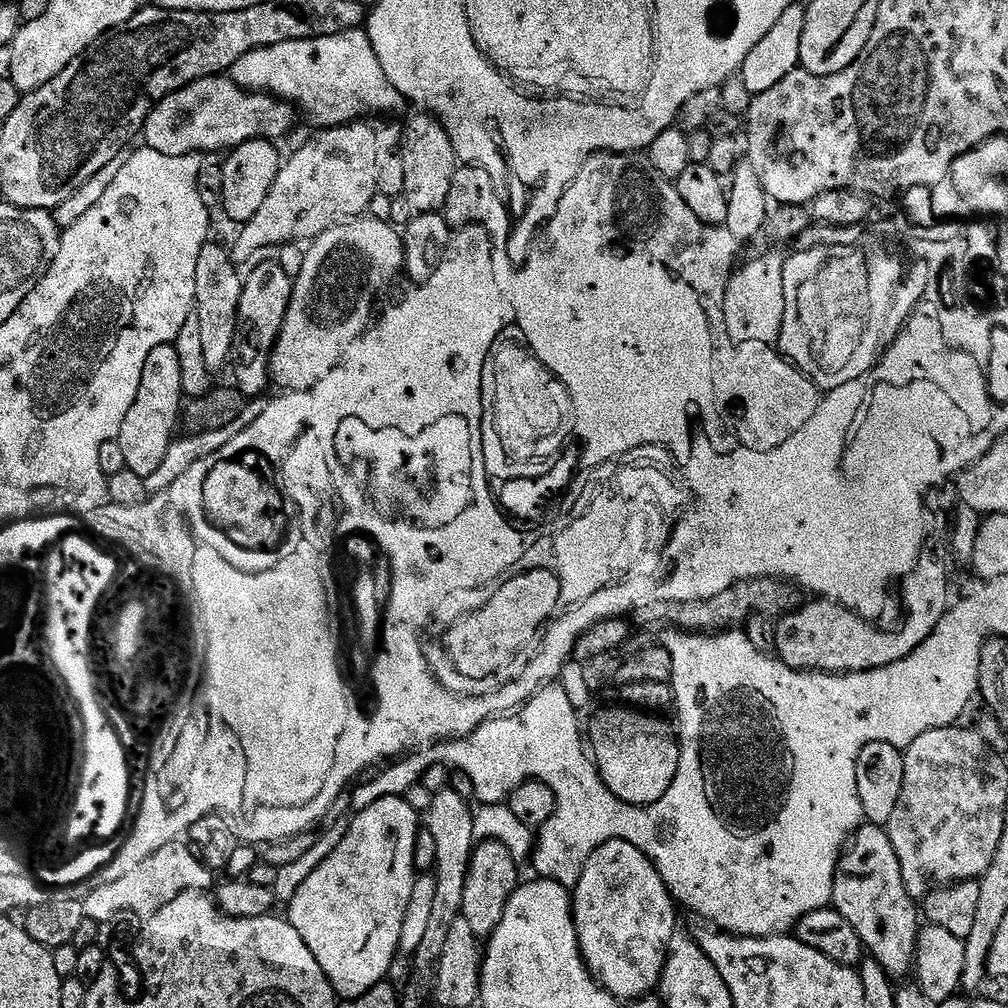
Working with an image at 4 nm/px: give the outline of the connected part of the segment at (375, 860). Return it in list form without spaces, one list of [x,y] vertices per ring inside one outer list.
[[[403,796],[382,798],[382,802],[366,806],[366,810],[351,817],[342,843],[334,846],[326,862],[322,862],[322,866],[318,866],[318,870],[314,870],[314,874],[310,874],[310,878],[306,878],[306,882],[302,882],[287,901],[288,923],[302,934],[302,942],[310,946],[310,954],[318,958],[318,966],[322,966],[337,997],[353,1000],[366,994],[366,990],[375,984],[385,983],[387,976],[384,975],[391,970],[392,963],[397,962],[402,922],[418,877],[414,850],[420,831],[421,817],[410,808]]]

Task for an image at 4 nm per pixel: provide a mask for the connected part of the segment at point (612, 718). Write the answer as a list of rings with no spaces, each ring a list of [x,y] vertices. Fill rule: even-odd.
[[[631,706],[619,707],[594,713],[592,725],[589,728],[587,725],[586,736],[596,771],[603,778],[604,785],[622,802],[641,806],[653,804],[670,790],[678,774],[680,741],[674,728],[657,723],[653,714]]]

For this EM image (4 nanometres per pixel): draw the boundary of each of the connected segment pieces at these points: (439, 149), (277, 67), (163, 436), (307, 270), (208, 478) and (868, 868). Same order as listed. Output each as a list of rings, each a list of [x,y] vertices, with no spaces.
[[[413,111],[413,116],[404,124],[404,165],[406,166],[406,186],[404,199],[412,207],[413,213],[440,212],[449,197],[450,182],[458,167],[456,151],[450,142],[450,134],[440,125],[435,116],[423,111]]]
[[[364,30],[343,32],[313,40],[291,40],[278,46],[259,48],[238,58],[238,62],[234,62],[230,70],[230,76],[239,88],[249,92],[271,94],[281,100],[287,100],[289,104],[298,108],[300,104],[299,111],[302,116],[304,111],[305,118],[316,130],[354,124],[358,118],[382,115],[383,108],[400,108],[406,104],[404,95],[397,92],[390,78],[386,78],[386,70],[382,70],[382,62],[378,62],[378,54],[374,54],[374,46]]]
[[[175,343],[154,346],[146,357],[146,366],[142,366],[142,382],[138,382],[138,398],[122,422],[120,445],[126,457],[127,471],[147,477],[154,473],[178,432],[182,420],[182,405],[186,397],[182,390],[182,366],[178,362],[178,350]]]
[[[357,218],[334,226],[316,237],[307,249],[305,264],[294,280],[290,306],[270,362],[271,383],[275,387],[277,384],[285,393],[304,392],[322,382],[326,374],[339,366],[351,344],[373,323],[372,307],[376,304],[376,295],[386,291],[395,282],[396,275],[404,272],[403,235],[387,219],[368,219]]]
[[[249,446],[249,448],[239,449],[232,457],[218,458],[213,461],[213,465],[205,473],[204,482],[200,484],[200,500],[205,499],[206,508],[209,515],[215,520],[224,520],[228,528],[220,529],[220,524],[216,524],[216,531],[212,534],[219,541],[233,540],[237,547],[245,547],[247,542],[261,540],[262,542],[272,539],[273,533],[278,530],[276,523],[281,523],[282,513],[280,511],[280,494],[274,482],[268,477],[268,472],[261,465],[264,459],[264,449]]]
[[[861,823],[848,837],[844,851],[840,853],[840,862],[836,865],[831,907],[840,912],[842,918],[850,922],[850,926],[854,926],[867,955],[877,960],[889,977],[897,978],[896,976],[904,976],[907,972],[909,975],[913,971],[916,962],[916,936],[922,927],[918,919],[918,904],[906,890],[906,882],[902,882],[902,866],[898,866],[898,854],[894,854],[894,846],[890,846],[888,833],[881,825]]]

